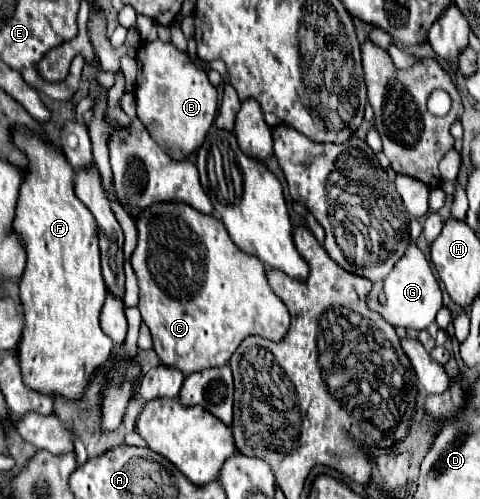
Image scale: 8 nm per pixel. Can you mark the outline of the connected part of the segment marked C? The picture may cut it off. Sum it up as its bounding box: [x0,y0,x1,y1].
[131,201,289,375]

